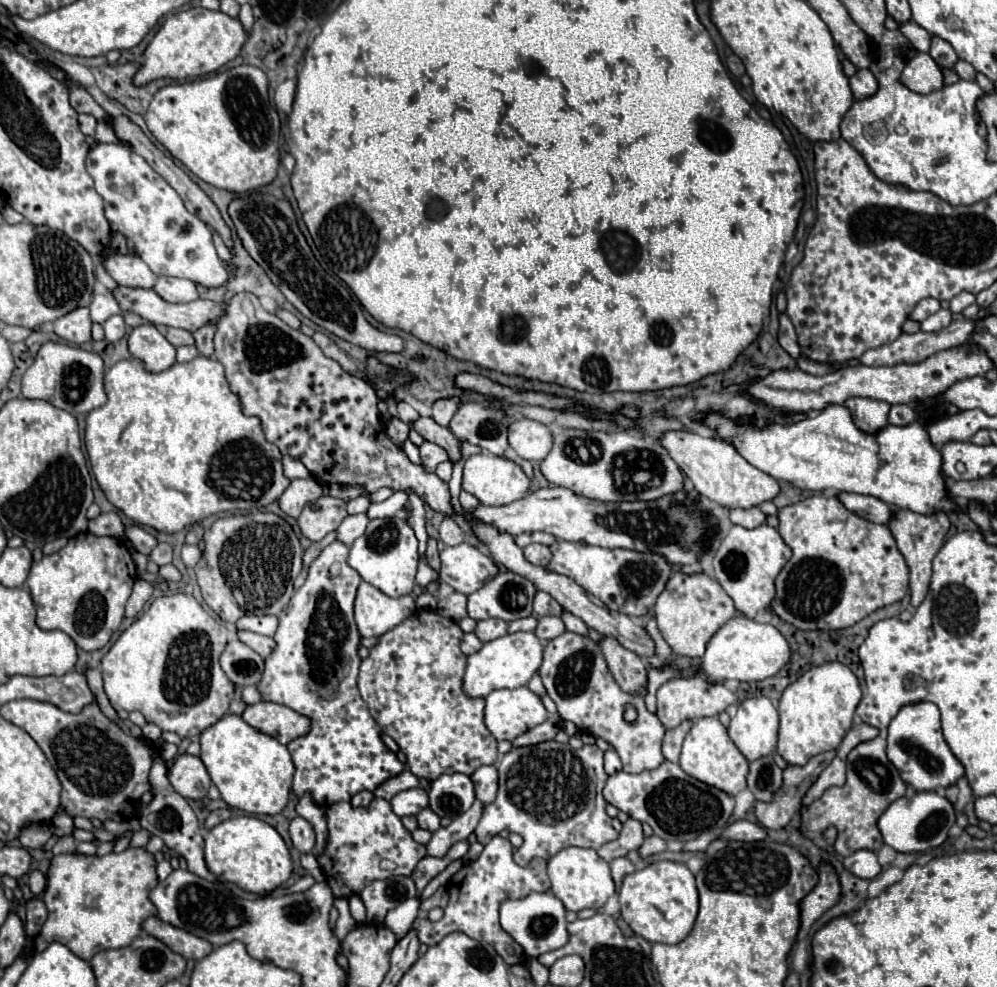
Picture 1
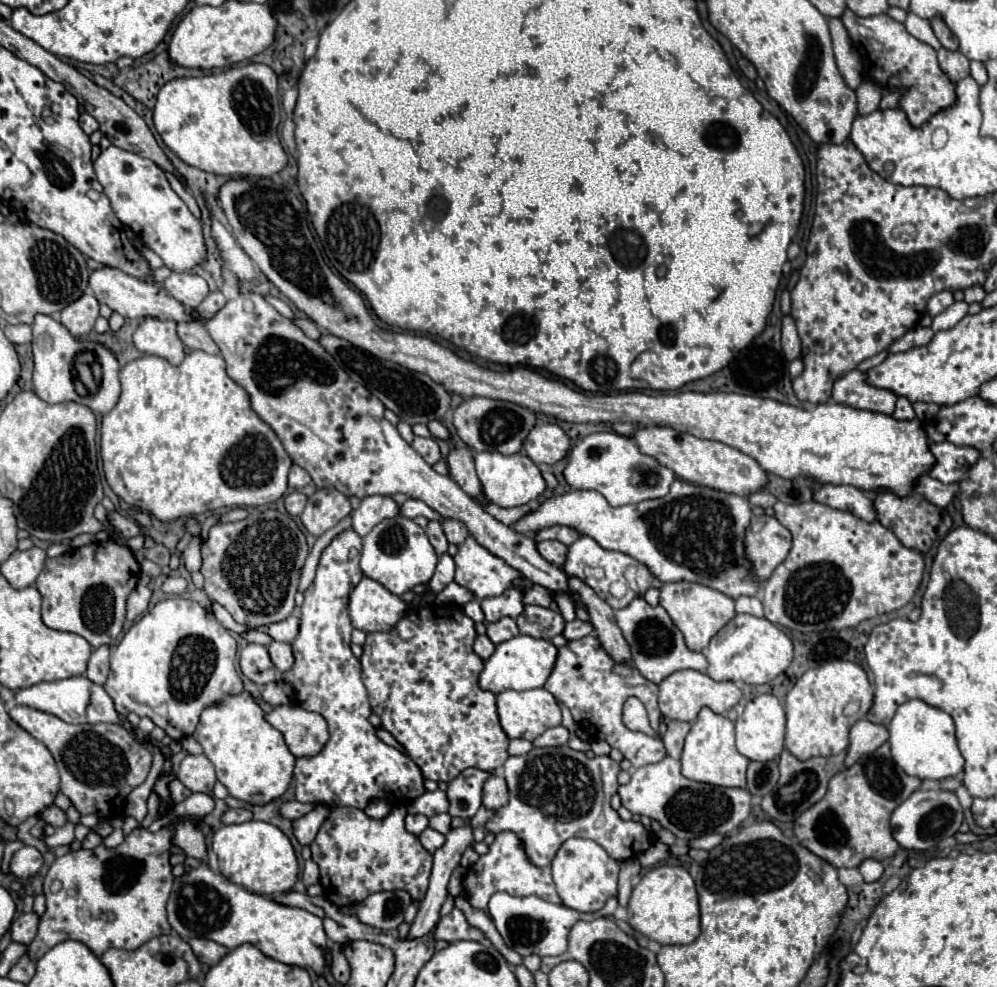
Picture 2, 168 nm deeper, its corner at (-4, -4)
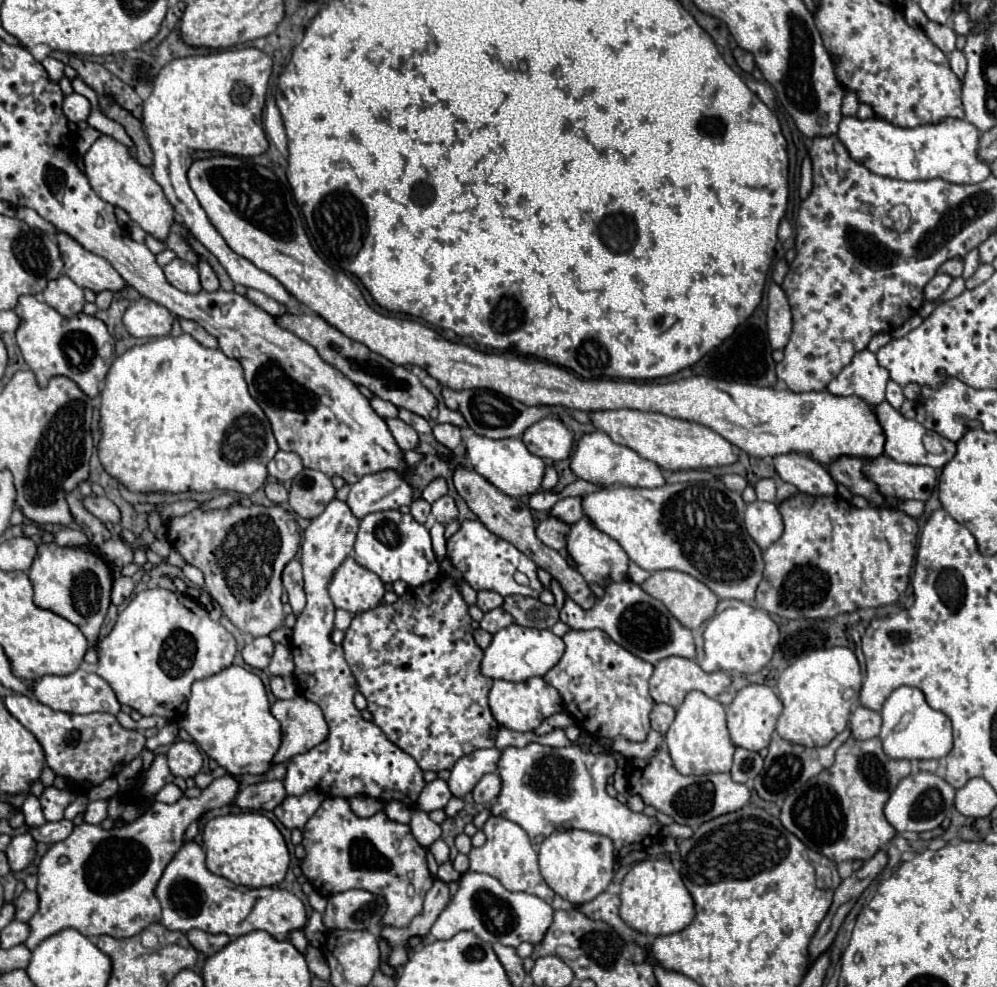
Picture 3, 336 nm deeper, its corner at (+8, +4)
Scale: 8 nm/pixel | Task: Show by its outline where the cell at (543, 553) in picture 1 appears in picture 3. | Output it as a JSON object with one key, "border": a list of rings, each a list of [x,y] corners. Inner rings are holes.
{"border":[[[548,516],[546,520],[542,520],[536,528],[536,536],[552,550],[558,550],[558,552],[566,552],[566,538],[568,538],[568,532],[570,532],[570,524],[554,518],[554,516]]]}

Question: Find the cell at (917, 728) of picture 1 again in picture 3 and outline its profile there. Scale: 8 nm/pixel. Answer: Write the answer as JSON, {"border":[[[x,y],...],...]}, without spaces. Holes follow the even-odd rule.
{"border":[[[900,686],[894,690],[882,706],[882,730],[880,740],[884,752],[894,760],[930,760],[944,758],[952,750],[952,724],[946,714],[928,706],[922,690],[914,686]],[[904,714],[910,714],[910,722],[902,726]]]}

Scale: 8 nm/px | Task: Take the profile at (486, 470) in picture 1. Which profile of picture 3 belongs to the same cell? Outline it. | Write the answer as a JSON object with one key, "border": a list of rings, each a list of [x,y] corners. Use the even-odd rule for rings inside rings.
{"border":[[[472,434],[470,438],[466,438],[464,444],[474,470],[480,476],[484,476],[488,482],[492,482],[500,492],[512,498],[520,498],[520,496],[536,494],[540,490],[546,472],[546,462],[540,456],[534,456],[522,442],[522,438],[492,440],[492,438],[482,438],[480,434]]]}

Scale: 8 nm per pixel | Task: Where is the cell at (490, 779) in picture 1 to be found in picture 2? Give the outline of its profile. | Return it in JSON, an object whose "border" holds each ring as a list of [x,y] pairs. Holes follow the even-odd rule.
{"border":[[[490,774],[488,780],[484,782],[484,796],[482,796],[482,804],[490,810],[498,810],[500,806],[504,806],[508,802],[508,788],[506,788],[506,780],[500,774]]]}

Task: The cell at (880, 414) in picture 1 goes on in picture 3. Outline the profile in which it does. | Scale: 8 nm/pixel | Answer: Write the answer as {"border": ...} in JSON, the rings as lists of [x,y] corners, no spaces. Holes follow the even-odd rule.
{"border":[[[862,350],[854,354],[852,362],[828,384],[828,390],[838,396],[858,396],[870,406],[876,406],[884,400],[886,382],[888,370],[878,364],[874,352]]]}

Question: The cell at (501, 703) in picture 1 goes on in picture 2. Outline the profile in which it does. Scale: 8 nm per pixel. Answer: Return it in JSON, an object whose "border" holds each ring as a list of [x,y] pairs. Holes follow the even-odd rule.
{"border":[[[546,688],[516,692],[506,690],[496,696],[500,726],[506,736],[534,740],[544,730],[562,722],[560,708]]]}

